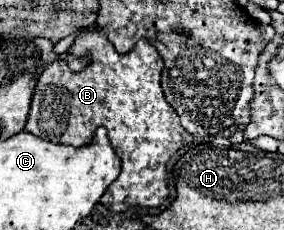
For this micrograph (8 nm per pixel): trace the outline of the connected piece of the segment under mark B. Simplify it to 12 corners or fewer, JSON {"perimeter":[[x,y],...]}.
{"perimeter":[[80,29],[38,77],[26,131],[122,159],[110,211],[158,207],[192,143],[148,39],[118,53]]}

